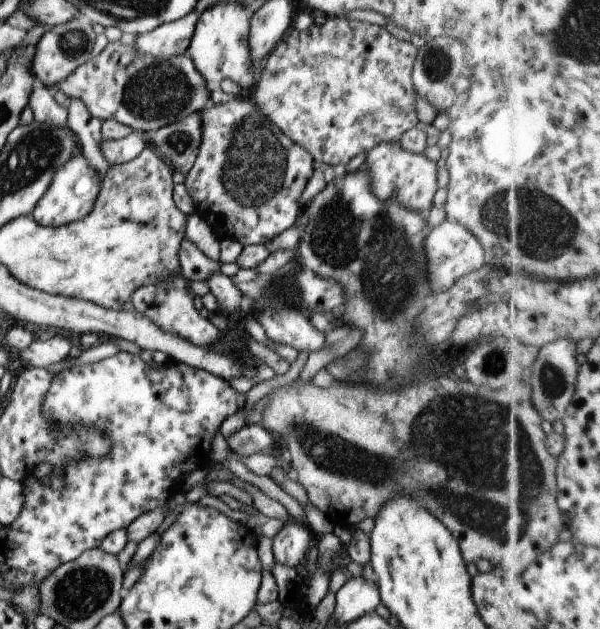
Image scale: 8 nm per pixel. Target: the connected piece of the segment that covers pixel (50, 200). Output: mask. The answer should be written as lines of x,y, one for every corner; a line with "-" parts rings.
75,152
61,168
57,169
45,194
36,202
31,215
44,227
58,227
81,220
94,209
101,183
102,178
98,170
90,165
83,153

